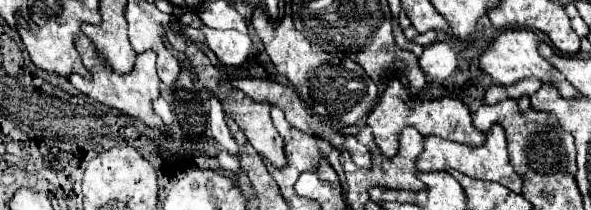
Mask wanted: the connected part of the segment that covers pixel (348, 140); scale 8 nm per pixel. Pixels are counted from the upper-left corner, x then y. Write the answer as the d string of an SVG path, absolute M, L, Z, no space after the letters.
M342 136L342 144L338 144L340 148L346 148L348 152L350 152L350 156L352 156L352 160L354 160L354 164L356 166L362 166L362 168L370 168L370 164L372 164L372 154L370 154L370 150L364 146L364 144L360 144L354 136Z

